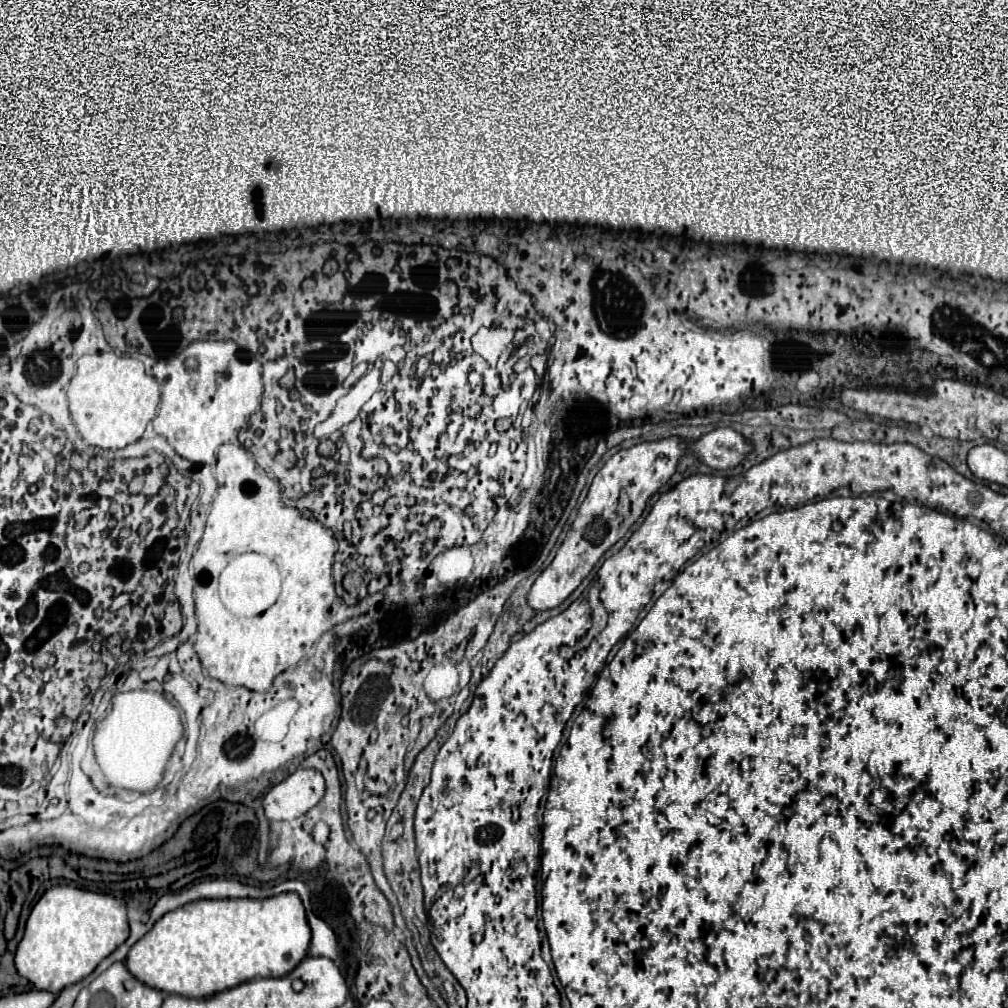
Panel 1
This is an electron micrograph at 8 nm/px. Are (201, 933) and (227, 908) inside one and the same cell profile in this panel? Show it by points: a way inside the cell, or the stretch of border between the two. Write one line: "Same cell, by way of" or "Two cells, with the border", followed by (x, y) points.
Same cell, by way of (218, 923)

